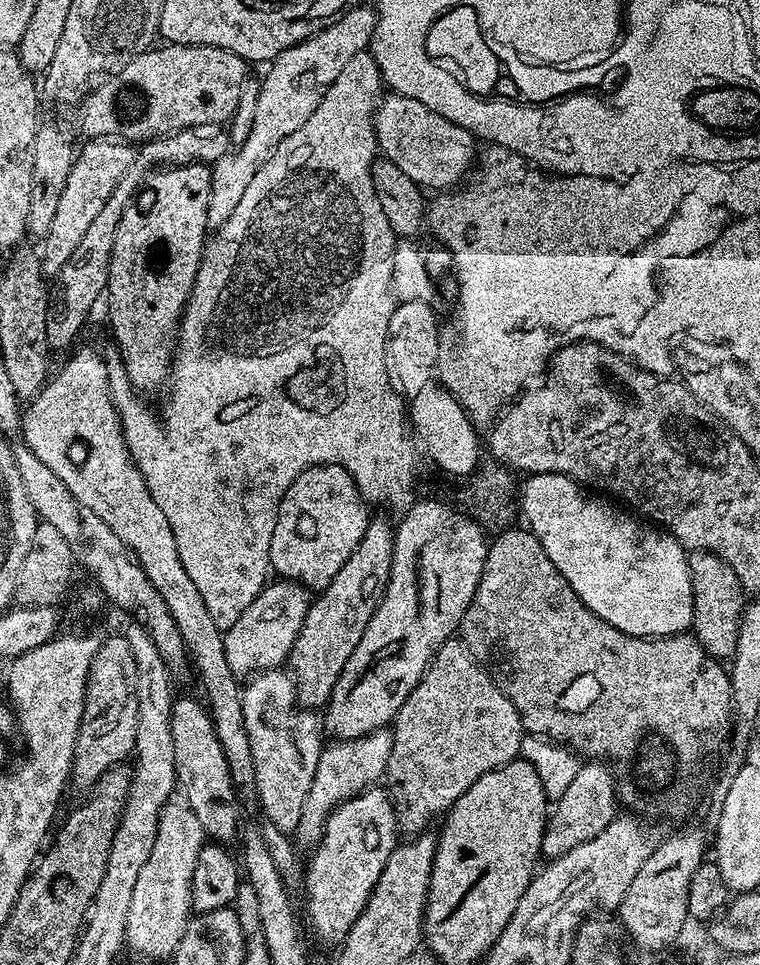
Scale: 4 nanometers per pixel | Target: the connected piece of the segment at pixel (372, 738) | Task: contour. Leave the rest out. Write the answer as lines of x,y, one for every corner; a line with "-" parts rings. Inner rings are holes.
388,730
371,732
353,740
336,740
320,749
318,770
314,770
314,782
310,782
306,802
302,802
302,818
294,833
295,843
301,849
311,849
319,842
328,816
338,805
373,787
379,781
376,779
387,773
391,749
392,734

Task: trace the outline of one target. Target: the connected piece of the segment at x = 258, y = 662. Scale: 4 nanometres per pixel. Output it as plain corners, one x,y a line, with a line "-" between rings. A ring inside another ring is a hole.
283,578
265,583
263,590
242,610
242,618
224,632
226,662
238,678
251,678
261,672
279,669
292,652
294,642
304,625
310,603
309,589

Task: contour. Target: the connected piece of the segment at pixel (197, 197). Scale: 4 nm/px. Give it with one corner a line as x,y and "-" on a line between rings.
177,164
164,166
153,170
144,178
143,185
136,193
132,205
136,207
136,214
124,214
122,222
118,224
118,234
114,236
114,250
110,254
110,270
108,271
108,287
106,301
108,300
108,324
112,327
112,336
120,347
119,363
124,365
129,380
137,389
145,388
148,392
156,392
169,383
172,370
172,353
176,351
176,333
180,330
180,318
184,314
184,307
188,305
188,298
192,295
192,287
196,285
196,275
200,259
204,256
204,245
209,235
208,207
212,201
212,169
206,164

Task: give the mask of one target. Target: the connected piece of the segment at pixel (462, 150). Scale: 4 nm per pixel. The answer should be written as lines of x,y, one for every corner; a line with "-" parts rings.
395,94
385,95
381,99
379,106
376,107
374,130
376,131
376,146
382,153
383,159
389,160
394,166
398,166
398,170
402,170
402,174
406,174
406,178
410,178
424,190
429,190
428,188
436,188
432,190
455,189
469,175
470,169
473,167
474,161
478,156
478,141
476,137
470,134
470,130
462,130
462,126
454,126
454,122
442,118
442,114
434,114
434,110
422,106
422,102
414,102
414,98
406,98
405,96
397,96

